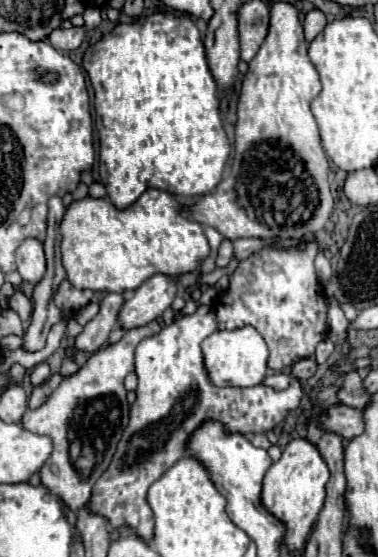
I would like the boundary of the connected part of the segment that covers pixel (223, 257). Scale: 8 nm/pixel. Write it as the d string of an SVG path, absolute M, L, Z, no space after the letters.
M222 239L220 243L220 249L218 249L218 257L216 257L216 267L226 267L228 261L232 259L234 255L234 245L230 239Z

